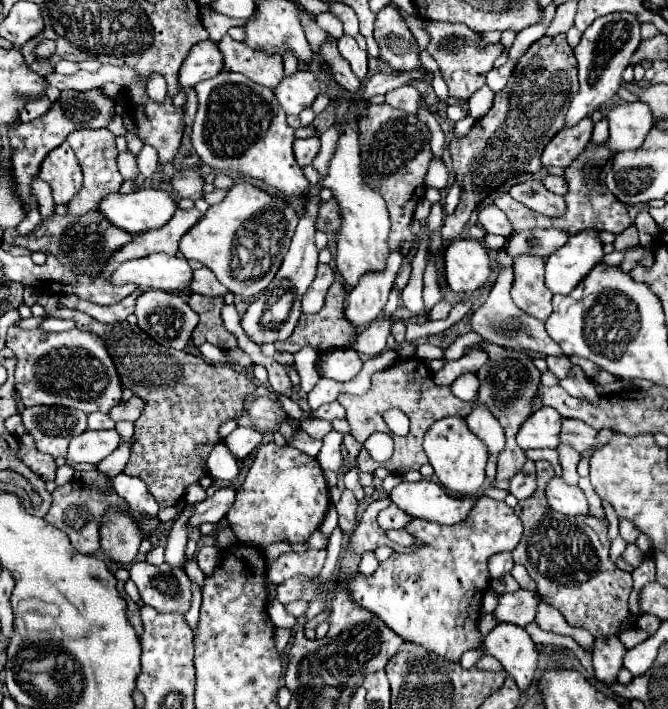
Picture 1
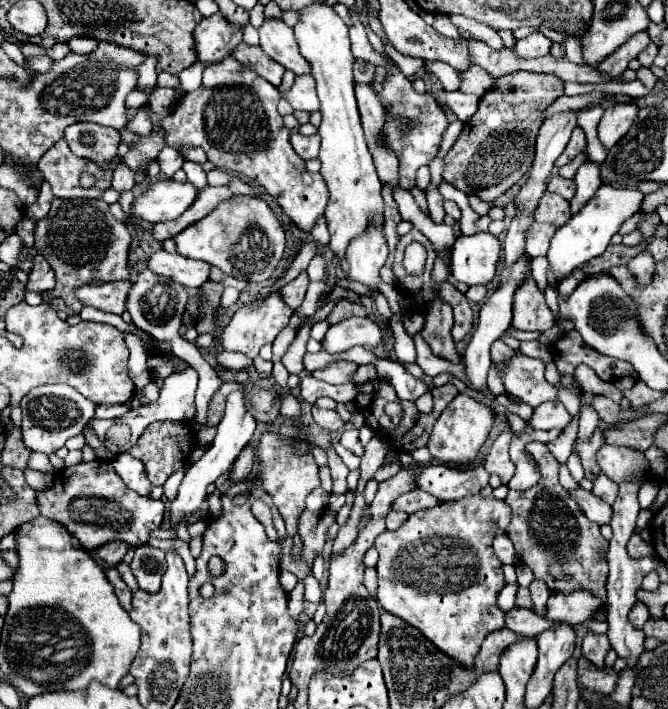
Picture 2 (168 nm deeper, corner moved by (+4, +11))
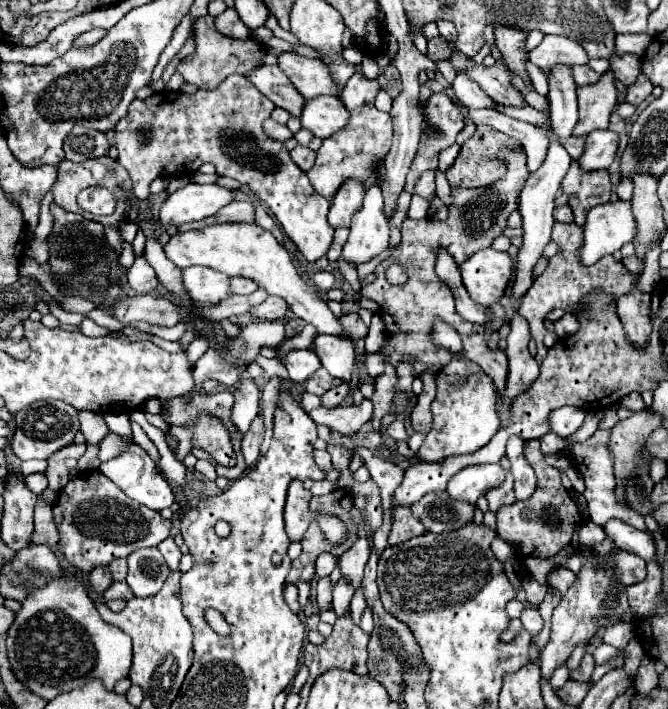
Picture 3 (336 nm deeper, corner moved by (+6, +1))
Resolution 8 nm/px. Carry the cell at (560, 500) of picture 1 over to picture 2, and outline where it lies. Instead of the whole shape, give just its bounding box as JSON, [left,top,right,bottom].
[568,487,612,525]

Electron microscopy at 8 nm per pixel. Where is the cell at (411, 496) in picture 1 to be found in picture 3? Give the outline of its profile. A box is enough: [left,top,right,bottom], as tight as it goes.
[448,463,506,503]

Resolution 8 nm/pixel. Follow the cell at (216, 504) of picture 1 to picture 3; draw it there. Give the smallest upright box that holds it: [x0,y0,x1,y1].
[242,415,264,465]

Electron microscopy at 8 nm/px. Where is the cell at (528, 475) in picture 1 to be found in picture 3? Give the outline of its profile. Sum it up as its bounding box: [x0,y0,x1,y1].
[508,437,536,501]

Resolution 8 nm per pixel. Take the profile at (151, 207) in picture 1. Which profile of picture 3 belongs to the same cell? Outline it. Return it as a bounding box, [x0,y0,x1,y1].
[160,183,236,227]

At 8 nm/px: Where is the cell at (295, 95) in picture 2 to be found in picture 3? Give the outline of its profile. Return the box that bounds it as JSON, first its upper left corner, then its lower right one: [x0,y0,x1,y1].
[302,97,348,139]

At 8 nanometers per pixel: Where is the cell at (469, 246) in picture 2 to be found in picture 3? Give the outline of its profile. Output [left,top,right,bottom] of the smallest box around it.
[460,249,514,307]

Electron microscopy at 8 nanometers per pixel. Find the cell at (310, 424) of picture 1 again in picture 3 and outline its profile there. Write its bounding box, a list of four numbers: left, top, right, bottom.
[310,399,372,435]

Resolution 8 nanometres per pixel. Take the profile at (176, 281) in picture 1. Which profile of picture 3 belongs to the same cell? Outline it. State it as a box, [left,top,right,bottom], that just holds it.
[182,267,232,305]

